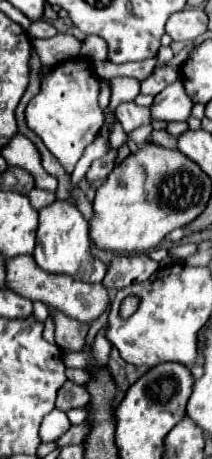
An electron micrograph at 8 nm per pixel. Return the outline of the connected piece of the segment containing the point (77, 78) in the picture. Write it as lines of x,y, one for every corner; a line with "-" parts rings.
76,58
56,66
54,72
42,80
40,92
26,106
28,128
42,138
52,156
64,166
66,174
72,174
76,162
84,154
84,148
92,144
104,124
104,112
98,104
98,94
100,80
92,72
92,64

